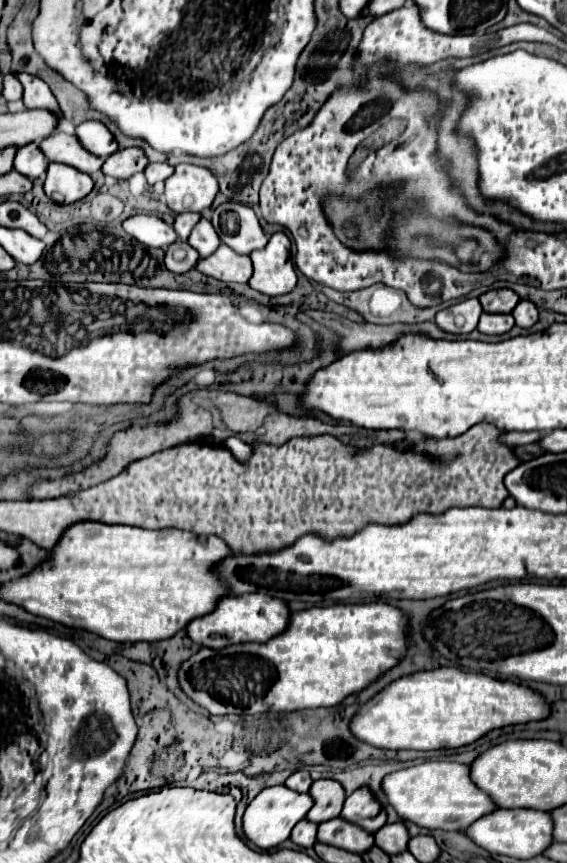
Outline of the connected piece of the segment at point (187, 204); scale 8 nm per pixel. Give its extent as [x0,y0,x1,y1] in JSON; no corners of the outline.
[166,164,218,212]

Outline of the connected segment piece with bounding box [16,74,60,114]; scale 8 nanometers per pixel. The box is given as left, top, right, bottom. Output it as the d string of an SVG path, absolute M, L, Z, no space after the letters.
M16 74L16 78L24 86L24 106L26 108L46 108L46 110L56 110L60 114L60 110L56 106L56 98L52 98L52 92L50 92L48 84L44 84L40 78L36 78L32 74Z

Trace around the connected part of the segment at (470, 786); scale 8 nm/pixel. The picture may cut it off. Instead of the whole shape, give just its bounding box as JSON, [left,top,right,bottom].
[382,760,498,832]

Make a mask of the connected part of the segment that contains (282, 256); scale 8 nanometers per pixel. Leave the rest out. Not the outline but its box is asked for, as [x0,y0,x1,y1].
[250,232,296,296]

